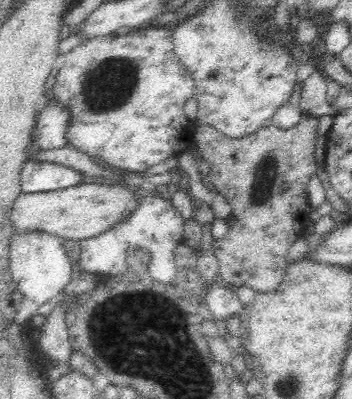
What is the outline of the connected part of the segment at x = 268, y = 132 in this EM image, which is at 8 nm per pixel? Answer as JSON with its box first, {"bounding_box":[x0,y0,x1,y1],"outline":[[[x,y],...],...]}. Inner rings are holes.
{"bounding_box":[193,114,320,291],"outline":[[[311,114],[303,116],[303,118],[290,130],[282,130],[274,125],[269,125],[267,127],[262,127],[253,132],[252,134],[243,136],[239,139],[233,139],[225,134],[222,134],[219,130],[216,130],[214,127],[197,124],[193,127],[193,137],[195,142],[197,142],[197,148],[201,151],[201,156],[203,160],[209,165],[210,172],[204,177],[208,186],[212,188],[215,192],[222,195],[226,198],[226,201],[232,207],[231,216],[227,218],[228,224],[228,233],[224,234],[224,238],[220,238],[214,242],[213,253],[216,255],[216,259],[219,260],[219,281],[223,284],[228,284],[232,288],[238,286],[248,286],[252,287],[252,290],[255,291],[272,291],[276,290],[276,287],[280,284],[285,278],[285,272],[288,271],[288,249],[296,242],[297,239],[300,239],[303,235],[303,232],[306,230],[306,225],[310,223],[310,217],[314,209],[309,204],[308,198],[308,188],[307,184],[309,180],[316,176],[316,161],[313,157],[313,152],[315,149],[315,140],[318,136],[318,118],[320,116],[312,116]],[[282,184],[288,186],[288,190],[283,190]]]}

